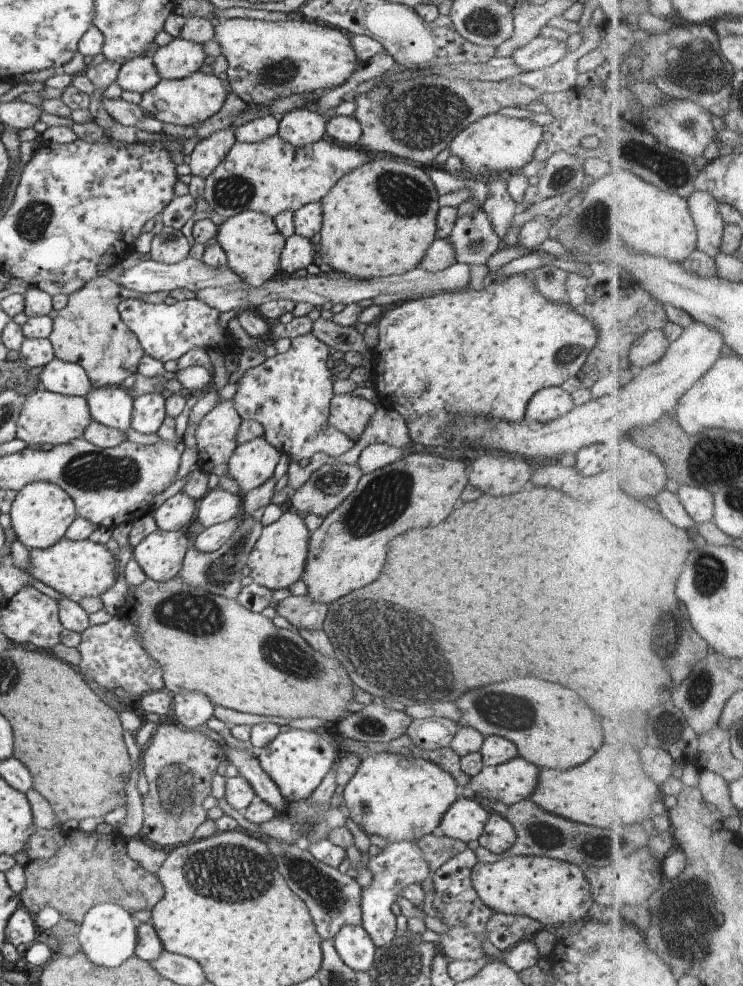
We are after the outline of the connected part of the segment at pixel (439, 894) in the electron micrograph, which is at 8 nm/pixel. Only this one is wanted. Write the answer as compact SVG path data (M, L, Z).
M466 849L433 873L435 892L433 906L442 912L441 920L449 928L447 933L440 934L440 942L436 947L448 960L475 961L484 955L482 942L487 939L486 925L494 911L480 900L476 889L472 886L471 870L476 863L476 852Z

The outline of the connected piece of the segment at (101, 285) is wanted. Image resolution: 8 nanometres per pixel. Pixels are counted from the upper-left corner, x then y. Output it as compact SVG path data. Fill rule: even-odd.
M100 275L83 284L83 287L69 294L65 308L53 319L53 329L48 340L52 343L56 359L76 363L84 367L94 388L120 387L122 382L137 373L144 349L128 325L121 319L119 304L124 299L140 299L148 303L164 303L169 292L139 293Z

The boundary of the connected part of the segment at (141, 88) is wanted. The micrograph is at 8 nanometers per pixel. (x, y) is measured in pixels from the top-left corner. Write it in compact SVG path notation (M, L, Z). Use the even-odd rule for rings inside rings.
M150 56L136 57L121 65L117 83L123 90L143 93L160 82L160 75Z

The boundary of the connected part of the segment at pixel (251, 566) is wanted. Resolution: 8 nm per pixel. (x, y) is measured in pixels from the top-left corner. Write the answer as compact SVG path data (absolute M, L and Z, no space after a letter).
M294 512L284 513L276 522L265 526L250 551L246 572L254 583L271 591L288 588L300 580L306 564L308 543L311 533L304 519Z

